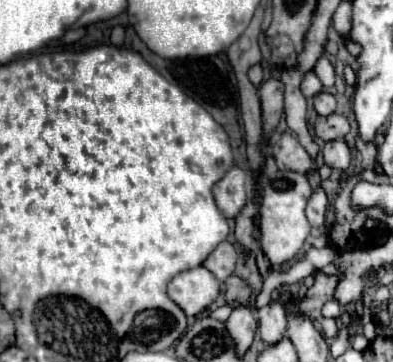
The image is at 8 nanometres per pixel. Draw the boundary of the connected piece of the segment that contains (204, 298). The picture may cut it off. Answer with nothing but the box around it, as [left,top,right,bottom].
[167,267,221,317]

